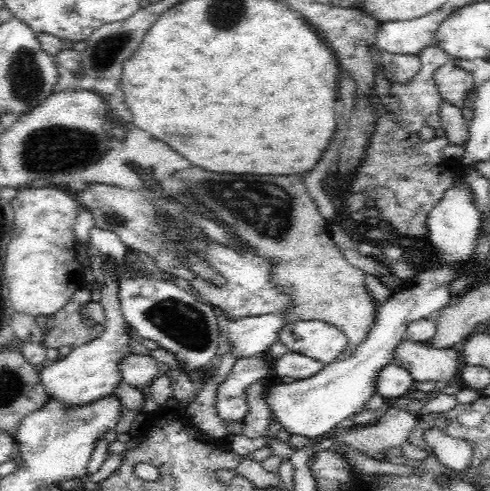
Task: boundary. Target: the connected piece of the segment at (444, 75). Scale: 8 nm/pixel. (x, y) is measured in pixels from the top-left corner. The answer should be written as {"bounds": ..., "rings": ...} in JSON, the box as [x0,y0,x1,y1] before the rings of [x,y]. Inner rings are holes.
{"bounds":[433,62,474,108],"rings":[[[443,62],[433,74],[436,86],[443,102],[449,102],[454,106],[464,108],[464,100],[468,92],[474,92],[474,77],[472,73],[457,67],[456,65]]]}

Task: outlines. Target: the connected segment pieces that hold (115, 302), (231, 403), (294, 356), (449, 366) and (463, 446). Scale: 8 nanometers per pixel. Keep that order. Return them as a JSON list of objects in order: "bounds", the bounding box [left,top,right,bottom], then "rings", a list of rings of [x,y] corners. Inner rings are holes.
[{"bounds":[40,256,136,408],"rings":[[[112,256],[103,258],[102,268],[105,270],[105,284],[100,286],[101,305],[104,307],[106,321],[103,322],[105,330],[103,334],[92,340],[92,343],[73,349],[66,357],[62,357],[54,361],[49,366],[45,366],[40,375],[40,383],[46,391],[46,395],[50,399],[59,400],[61,404],[65,404],[67,408],[70,406],[80,406],[80,404],[92,404],[96,400],[104,399],[111,396],[114,390],[122,384],[122,375],[119,371],[119,365],[129,353],[130,346],[136,339],[136,334],[127,332],[127,322],[123,319],[122,309],[120,309],[120,301],[117,292],[117,278],[113,274],[113,264],[115,260],[111,260]]]},{"bounds":[216,356,270,421],"rings":[[[262,356],[239,358],[228,373],[226,381],[217,388],[216,410],[224,421],[246,418],[248,388],[268,376],[270,364]]]},{"bounds":[275,351,324,383],"rings":[[[288,351],[275,363],[278,379],[283,383],[305,380],[322,370],[324,365],[310,356]]]},{"bounds":[394,340,462,385],"rings":[[[402,340],[396,346],[394,362],[403,366],[418,382],[445,381],[449,385],[459,383],[462,370],[459,353],[452,349],[430,348],[427,344]]]},{"bounds":[423,427,474,472],"rings":[[[430,427],[423,434],[436,463],[447,466],[456,472],[466,472],[474,456],[472,443],[465,438],[446,434],[444,429]]]}]

